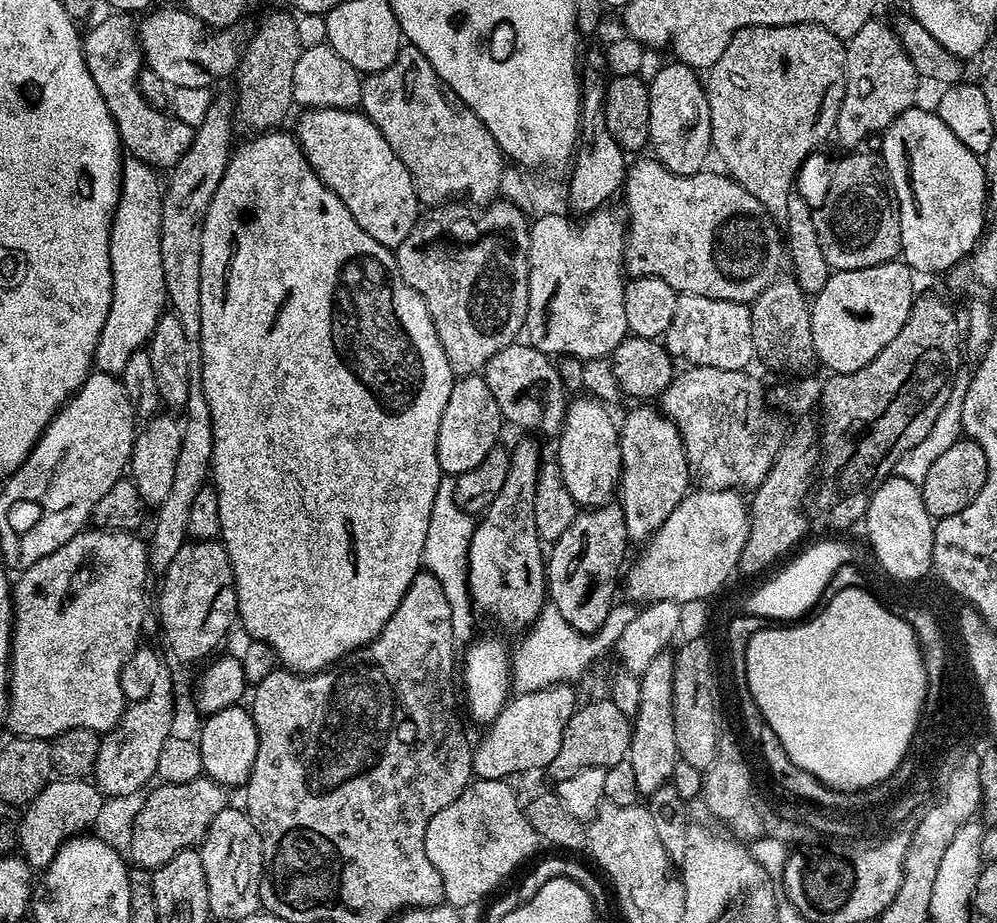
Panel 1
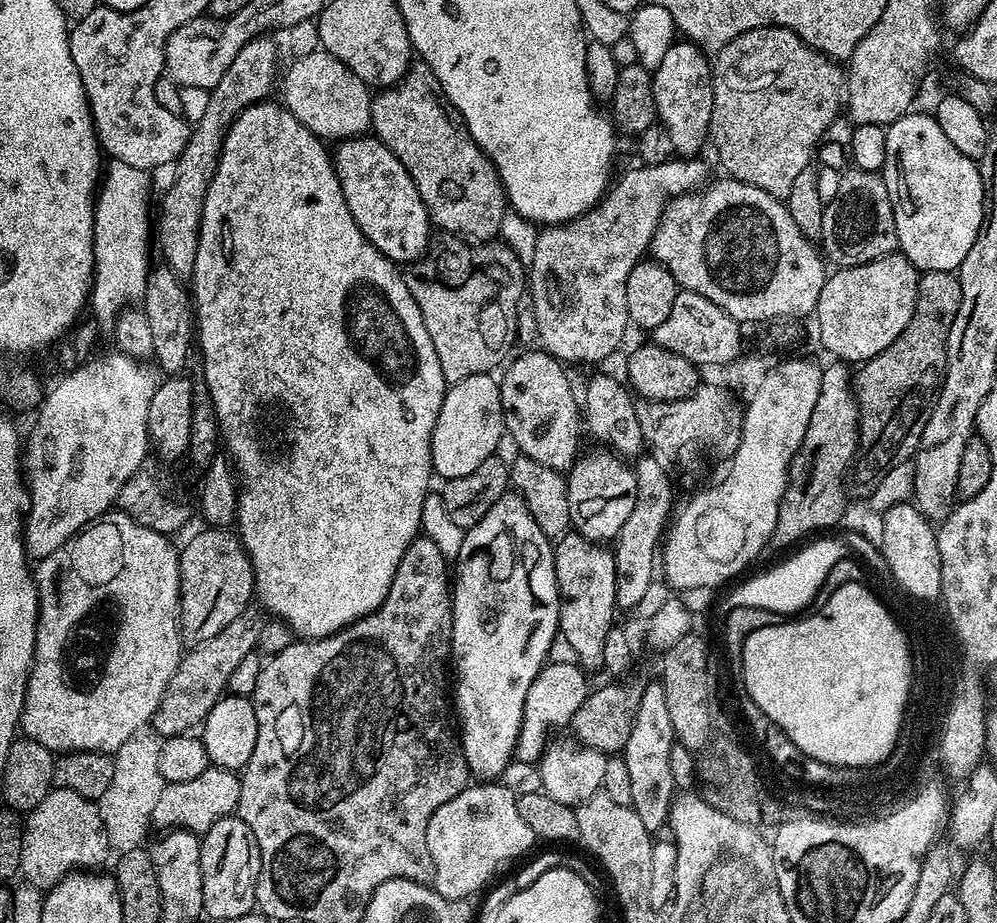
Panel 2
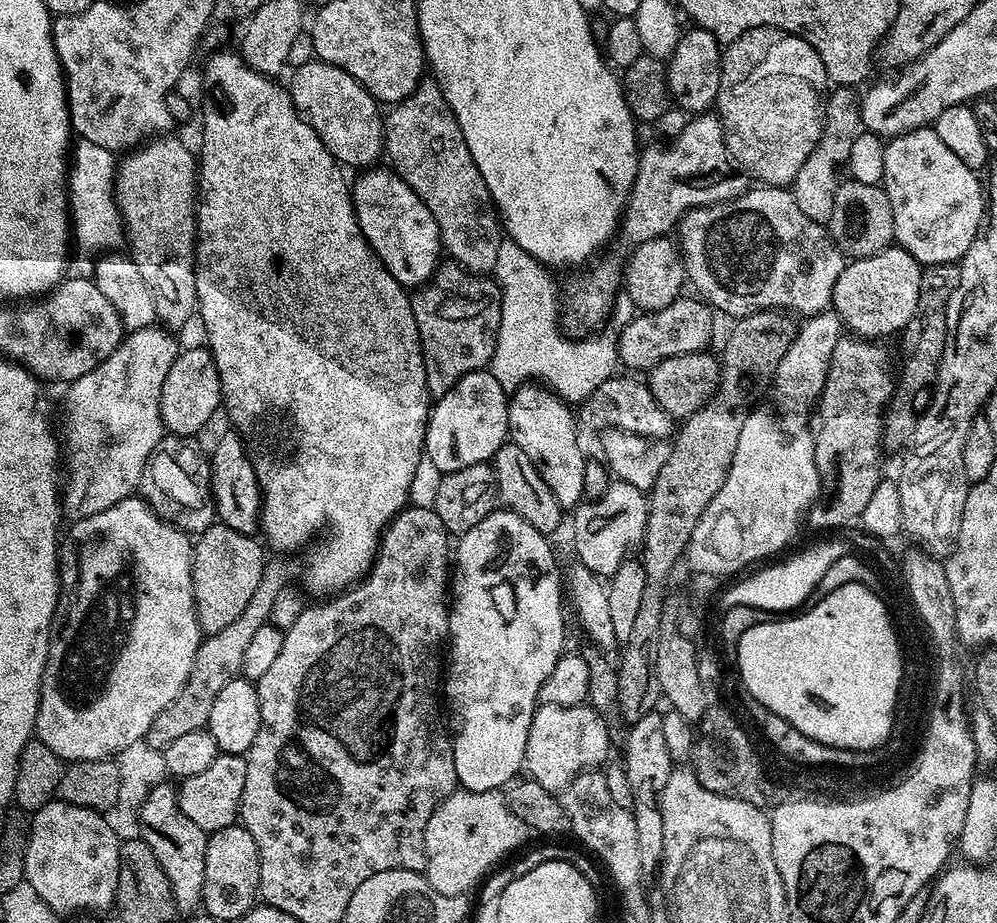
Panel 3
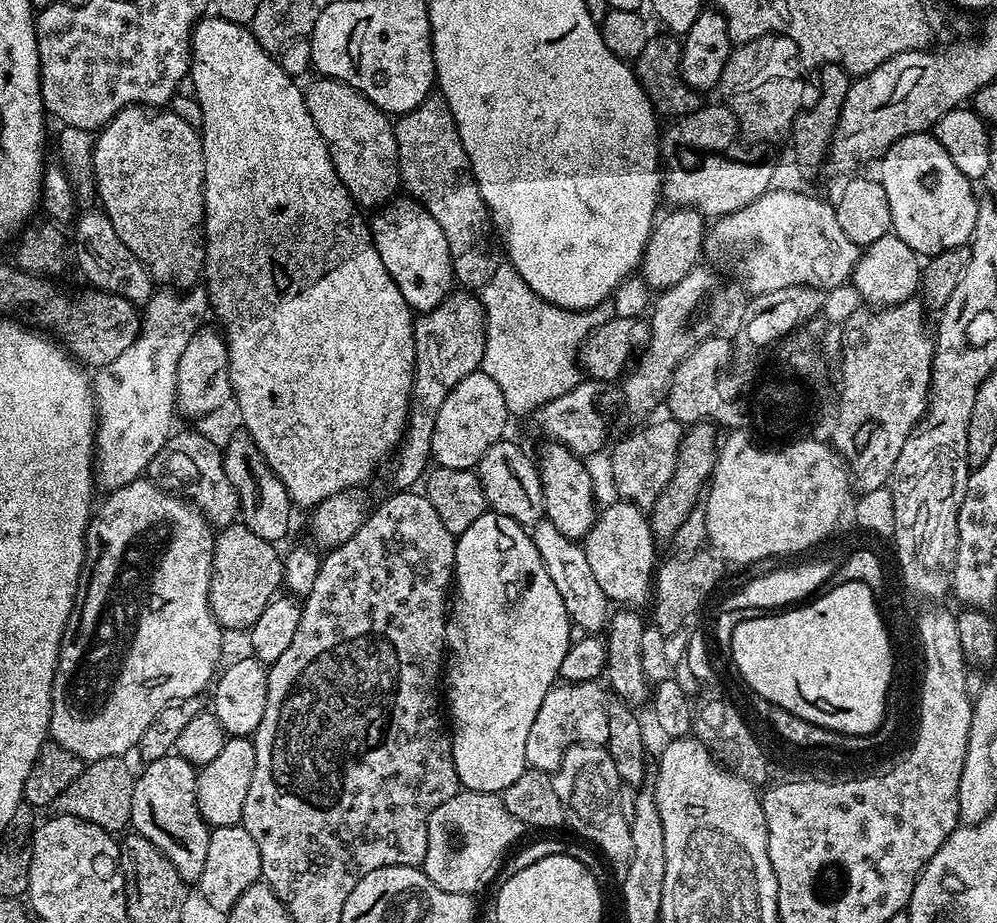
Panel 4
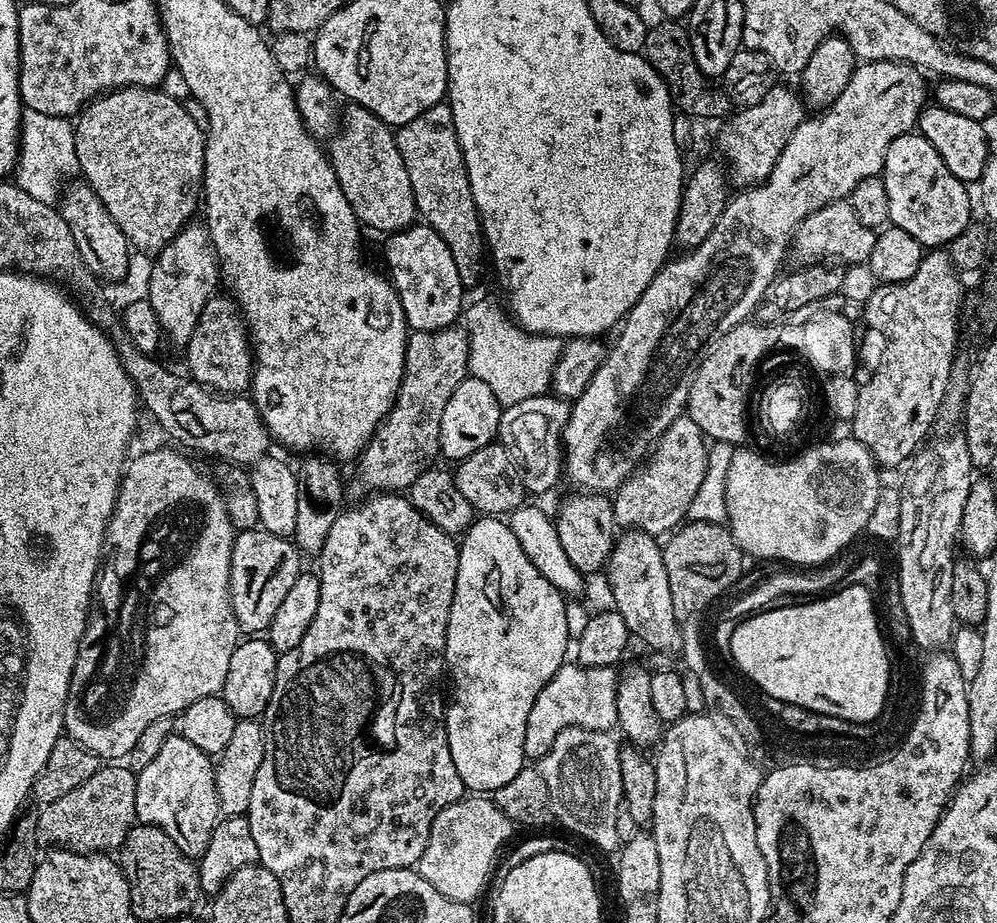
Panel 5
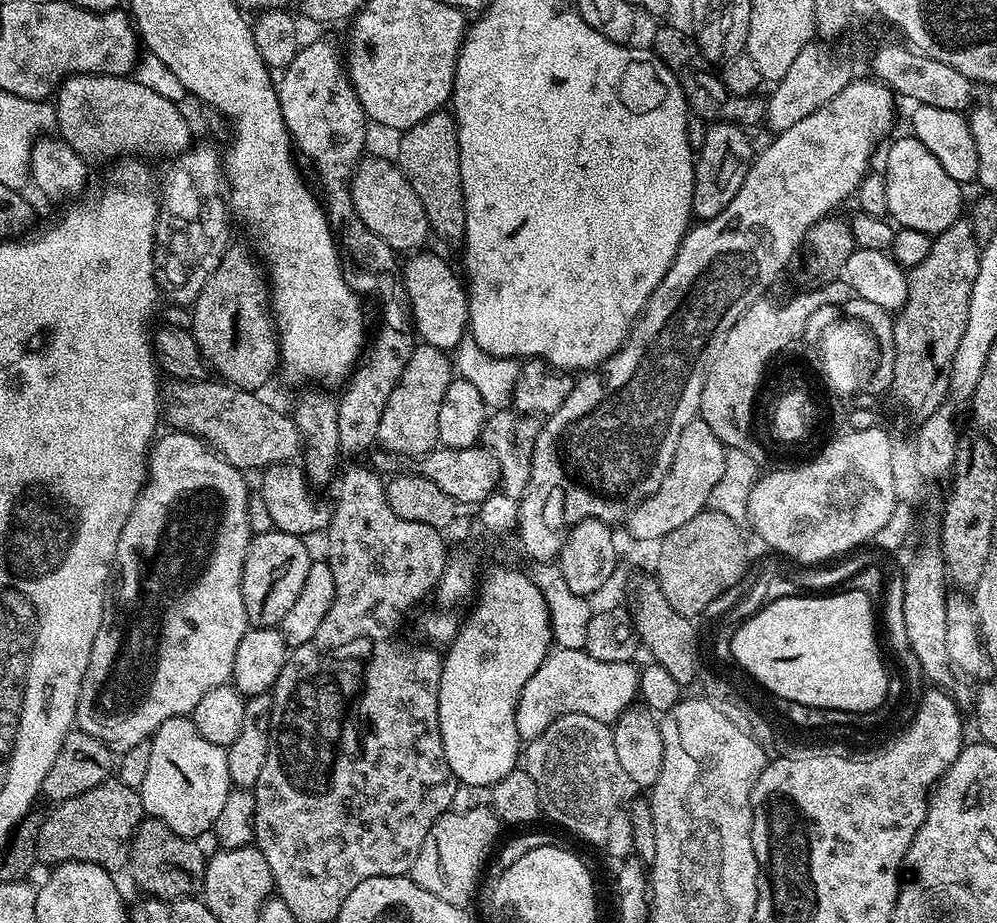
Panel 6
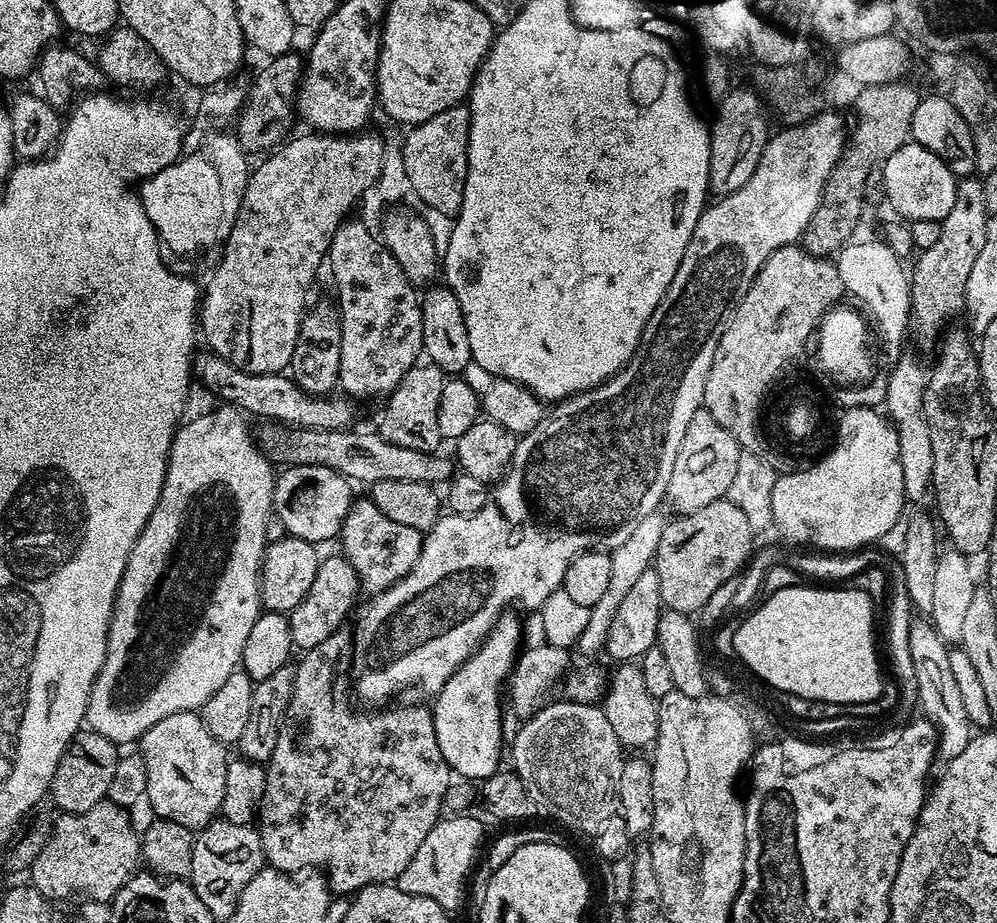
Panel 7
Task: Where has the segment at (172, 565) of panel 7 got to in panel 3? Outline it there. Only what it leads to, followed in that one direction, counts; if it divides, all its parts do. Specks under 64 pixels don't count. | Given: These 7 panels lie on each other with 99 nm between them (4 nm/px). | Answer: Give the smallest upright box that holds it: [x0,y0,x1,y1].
[35,494,202,762]

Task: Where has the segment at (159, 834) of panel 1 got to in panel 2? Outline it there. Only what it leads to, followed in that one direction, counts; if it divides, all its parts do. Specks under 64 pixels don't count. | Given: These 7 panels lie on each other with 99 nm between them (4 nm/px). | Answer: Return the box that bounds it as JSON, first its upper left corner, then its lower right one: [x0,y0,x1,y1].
[151,766,240,834]

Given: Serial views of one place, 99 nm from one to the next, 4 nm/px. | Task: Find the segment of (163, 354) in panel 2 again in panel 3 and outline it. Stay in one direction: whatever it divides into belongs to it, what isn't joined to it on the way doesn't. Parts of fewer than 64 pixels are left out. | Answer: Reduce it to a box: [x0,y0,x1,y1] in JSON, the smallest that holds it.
[116,134,198,330]

